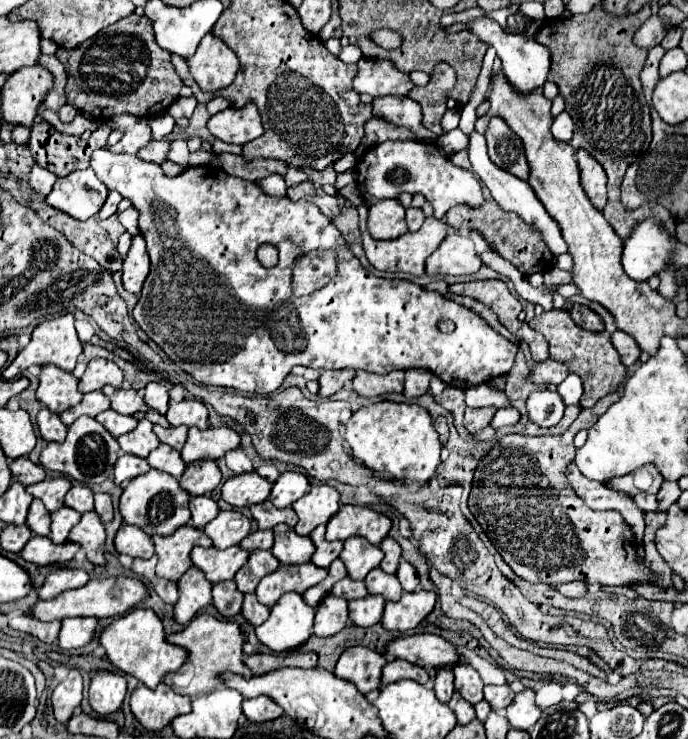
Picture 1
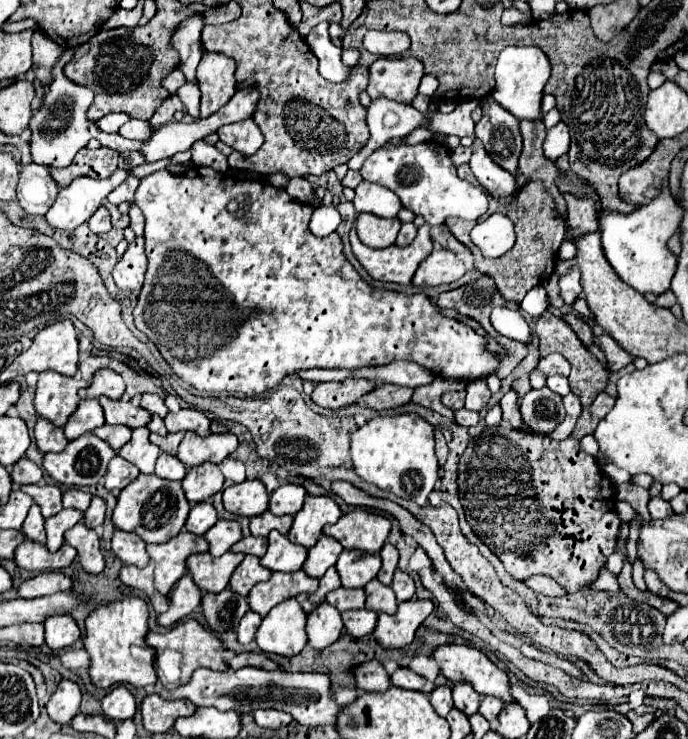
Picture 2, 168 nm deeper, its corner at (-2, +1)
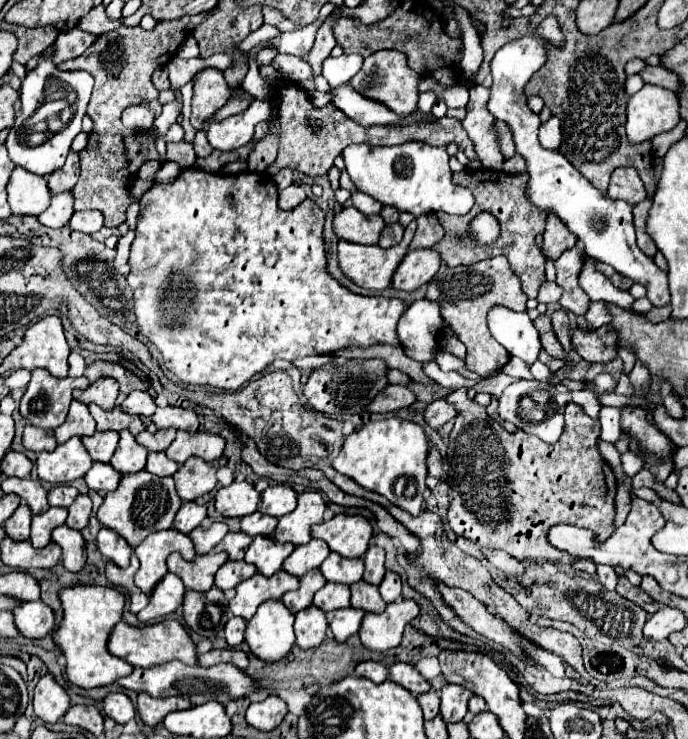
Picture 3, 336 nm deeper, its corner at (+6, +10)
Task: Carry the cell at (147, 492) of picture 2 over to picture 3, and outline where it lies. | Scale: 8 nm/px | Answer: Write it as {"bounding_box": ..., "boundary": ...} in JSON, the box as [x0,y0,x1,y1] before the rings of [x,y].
{"bounding_box":[97,470,181,548],"boundary":[[[141,470],[139,474],[131,474],[131,476],[127,474],[121,478],[119,488],[105,496],[97,512],[97,518],[105,528],[115,530],[121,538],[127,540],[129,546],[135,548],[149,534],[171,528],[179,508],[181,508],[181,498],[177,496],[173,478],[155,478],[153,474],[147,474],[145,470]]]}

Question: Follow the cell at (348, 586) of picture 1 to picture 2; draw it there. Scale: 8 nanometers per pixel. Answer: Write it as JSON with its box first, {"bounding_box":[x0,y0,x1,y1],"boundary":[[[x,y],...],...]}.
{"bounding_box":[327,587,365,611],"boundary":[[[339,587],[331,593],[327,593],[327,603],[331,603],[333,607],[337,607],[339,611],[347,611],[347,609],[363,609],[365,607],[365,591],[363,589],[345,589]]]}

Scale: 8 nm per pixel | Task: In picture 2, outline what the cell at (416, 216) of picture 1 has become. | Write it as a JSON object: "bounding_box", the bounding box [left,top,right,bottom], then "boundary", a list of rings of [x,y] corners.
{"bounding_box":[397,223,417,245],"boundary":[[[403,223],[403,227],[401,227],[401,231],[399,231],[399,235],[397,235],[397,245],[409,245],[413,239],[415,239],[415,235],[417,235],[417,227],[415,227],[415,223]]]}

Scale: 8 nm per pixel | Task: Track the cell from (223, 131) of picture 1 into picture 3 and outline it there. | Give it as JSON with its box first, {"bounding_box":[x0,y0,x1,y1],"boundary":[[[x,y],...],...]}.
{"bounding_box":[207,100,271,150],"boundary":[[[253,100],[249,110],[237,116],[229,116],[225,120],[211,122],[207,130],[207,140],[215,150],[235,150],[245,146],[253,138],[255,124],[267,120],[271,114],[269,104],[263,100]]]}

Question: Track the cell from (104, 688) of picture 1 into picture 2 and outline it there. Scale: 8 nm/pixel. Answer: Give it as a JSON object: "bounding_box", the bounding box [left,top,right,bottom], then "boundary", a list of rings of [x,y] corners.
{"bounding_box":[101,685,137,721],"boundary":[[[117,685],[101,699],[101,709],[105,717],[109,717],[111,721],[121,721],[121,719],[131,719],[135,715],[137,705],[129,689],[125,685]]]}

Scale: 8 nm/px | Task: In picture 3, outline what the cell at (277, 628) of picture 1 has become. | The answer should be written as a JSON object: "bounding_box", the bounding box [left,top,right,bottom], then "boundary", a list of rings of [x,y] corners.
{"bounding_box":[245,600,295,662],"boundary":[[[279,600],[259,606],[245,628],[249,650],[263,662],[279,662],[285,658],[295,644],[293,618]]]}

